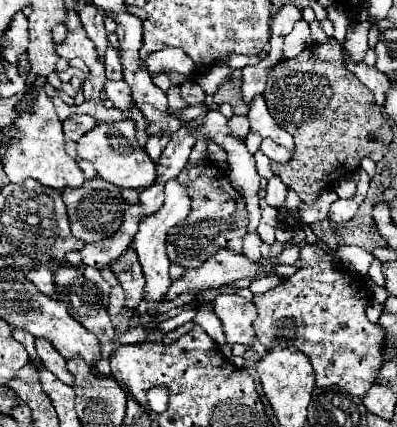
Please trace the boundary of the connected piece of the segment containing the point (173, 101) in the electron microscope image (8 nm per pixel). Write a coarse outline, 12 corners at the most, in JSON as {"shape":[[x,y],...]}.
{"shape":[[177,86],[167,92],[173,114],[183,112],[189,104],[183,100]]}

